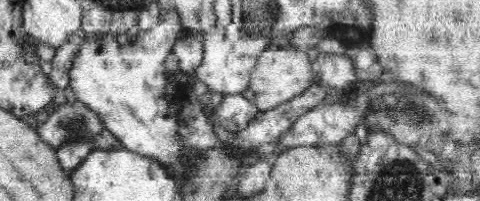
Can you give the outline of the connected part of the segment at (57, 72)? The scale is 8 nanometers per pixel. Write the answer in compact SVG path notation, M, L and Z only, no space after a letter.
M79 29L66 40L64 45L57 47L54 58L51 60L52 68L48 77L58 89L65 89L69 85L69 69L72 68L78 45L85 40L85 36L91 35Z

